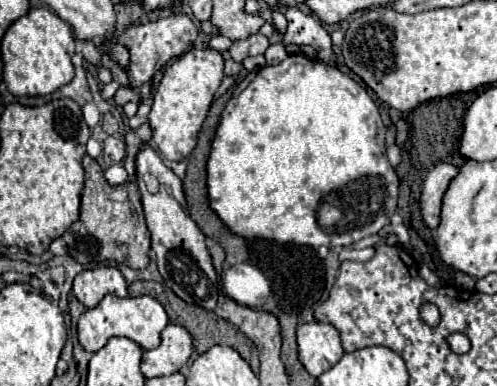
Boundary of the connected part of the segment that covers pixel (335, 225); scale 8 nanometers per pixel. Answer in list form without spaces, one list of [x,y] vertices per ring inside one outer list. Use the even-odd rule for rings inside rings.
[[[291,54],[281,64],[259,68],[253,82],[237,98],[231,98],[227,102],[225,110],[221,112],[221,120],[219,120],[219,126],[217,126],[213,144],[211,144],[211,154],[207,160],[207,198],[209,198],[211,210],[237,236],[267,238],[267,240],[275,240],[281,244],[293,242],[293,244],[303,244],[303,246],[313,246],[313,248],[347,246],[359,238],[377,234],[391,220],[391,216],[397,210],[397,192],[399,192],[399,178],[385,154],[385,124],[379,116],[377,104],[371,100],[371,96],[365,92],[365,88],[361,84],[357,84],[355,80],[351,80],[349,76],[339,72],[337,68],[327,66],[325,62],[321,62],[317,58],[309,58],[305,54]],[[321,204],[327,204],[327,206],[323,206],[325,212],[329,212],[329,208],[339,210],[341,212],[339,218],[331,218],[327,214],[327,226],[323,226],[325,222],[319,218]]]

